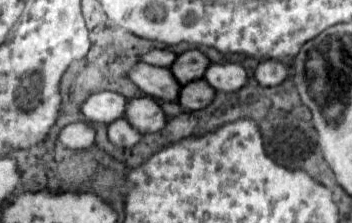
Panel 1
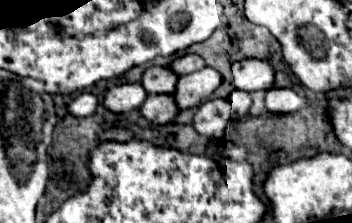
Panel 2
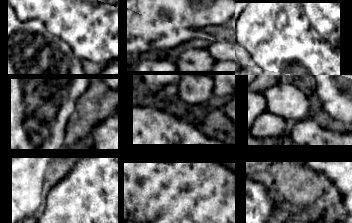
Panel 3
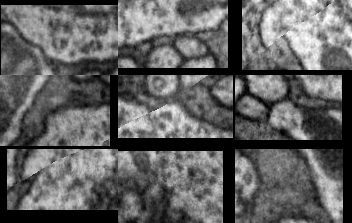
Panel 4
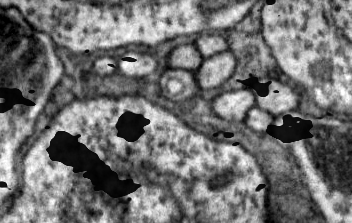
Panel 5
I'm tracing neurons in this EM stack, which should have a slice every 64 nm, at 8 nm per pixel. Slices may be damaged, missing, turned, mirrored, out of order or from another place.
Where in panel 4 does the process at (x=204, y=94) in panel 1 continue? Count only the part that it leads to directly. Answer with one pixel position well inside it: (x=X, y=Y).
(x=172, y=82)

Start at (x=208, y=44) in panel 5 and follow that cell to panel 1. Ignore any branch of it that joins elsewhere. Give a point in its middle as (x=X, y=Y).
(x=162, y=58)

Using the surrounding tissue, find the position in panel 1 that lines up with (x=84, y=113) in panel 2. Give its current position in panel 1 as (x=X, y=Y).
(x=263, y=81)

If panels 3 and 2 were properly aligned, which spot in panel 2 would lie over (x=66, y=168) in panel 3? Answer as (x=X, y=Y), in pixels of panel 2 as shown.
(x=54, y=195)

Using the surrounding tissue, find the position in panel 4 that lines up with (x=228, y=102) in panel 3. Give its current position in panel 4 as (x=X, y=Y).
(x=208, y=86)

